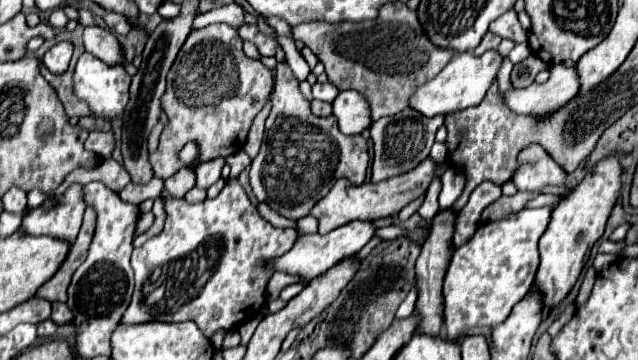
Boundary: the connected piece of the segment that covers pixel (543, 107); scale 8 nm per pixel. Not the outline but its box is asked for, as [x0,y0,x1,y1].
[499,59,579,121]

